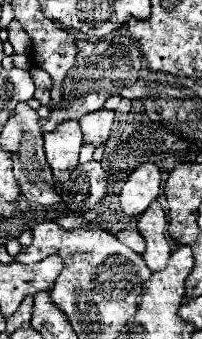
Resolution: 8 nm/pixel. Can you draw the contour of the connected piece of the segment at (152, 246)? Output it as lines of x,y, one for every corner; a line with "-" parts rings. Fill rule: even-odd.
152,203
148,211
144,211
144,215
138,217
138,231
146,241
146,251
142,257
152,272
166,267
170,251
172,251
166,225
168,221
158,203

